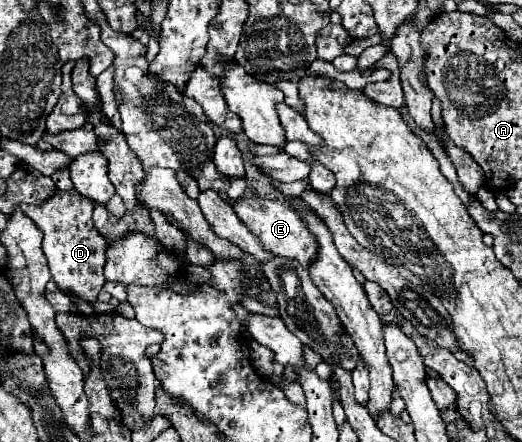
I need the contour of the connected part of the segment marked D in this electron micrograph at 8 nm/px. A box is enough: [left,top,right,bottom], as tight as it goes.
[20,189,108,303]

